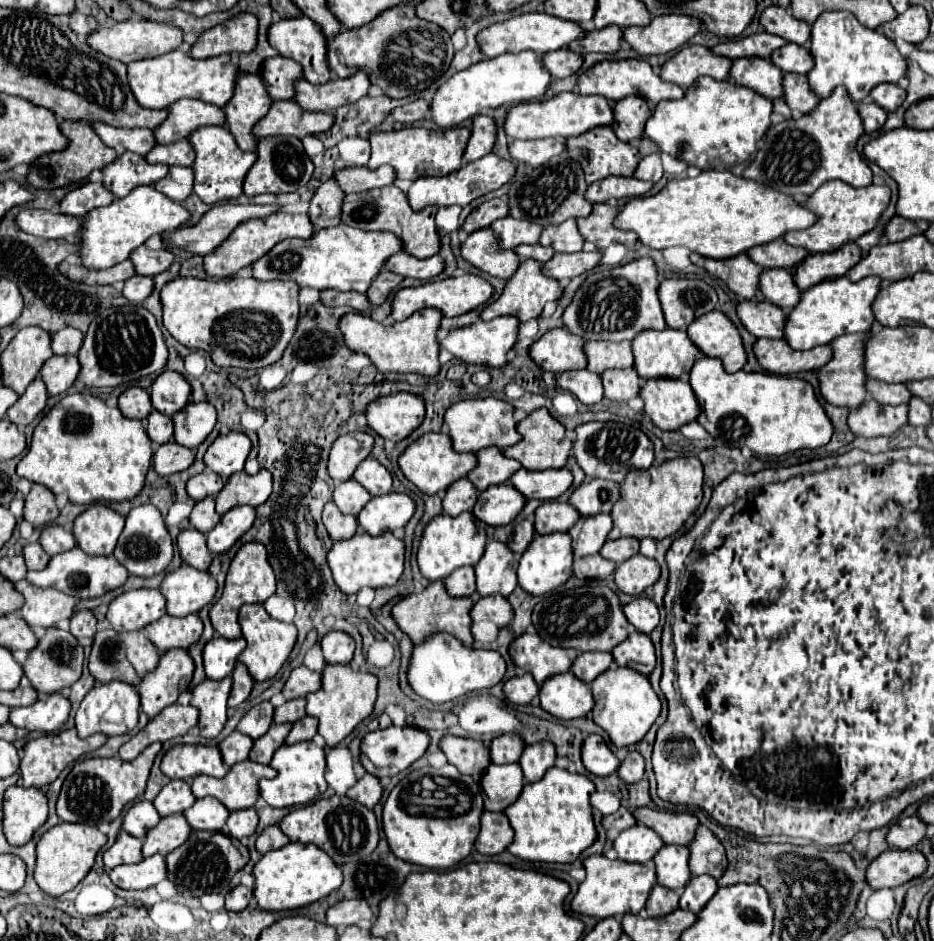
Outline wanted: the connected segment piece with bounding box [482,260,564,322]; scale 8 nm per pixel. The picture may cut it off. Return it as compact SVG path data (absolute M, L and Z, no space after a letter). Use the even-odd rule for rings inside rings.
M526 260L526 262L520 264L518 272L508 280L502 296L496 302L486 306L486 310L482 312L482 320L494 320L498 316L516 316L522 322L536 320L536 318L540 318L546 302L558 302L562 298L562 294L564 294L564 288L560 286L560 282L544 276L542 268L540 268L540 262Z

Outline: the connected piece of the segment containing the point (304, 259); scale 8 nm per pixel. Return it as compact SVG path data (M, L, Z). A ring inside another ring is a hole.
M340 224L314 232L310 240L284 240L282 244L274 246L270 254L262 256L262 260L254 262L252 272L258 280L292 280L300 288L334 288L366 294L386 260L400 250L402 240L390 232L366 232Z

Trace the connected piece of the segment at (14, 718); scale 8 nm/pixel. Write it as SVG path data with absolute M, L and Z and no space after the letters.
M52 692L38 698L34 704L10 710L10 724L16 728L58 732L70 714L70 700L62 692Z

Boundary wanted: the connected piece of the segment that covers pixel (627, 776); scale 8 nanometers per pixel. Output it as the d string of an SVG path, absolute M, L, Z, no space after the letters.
M630 750L628 756L620 762L616 774L626 784L634 784L634 782L642 780L642 776L644 776L644 758L640 756L640 752L638 750Z

